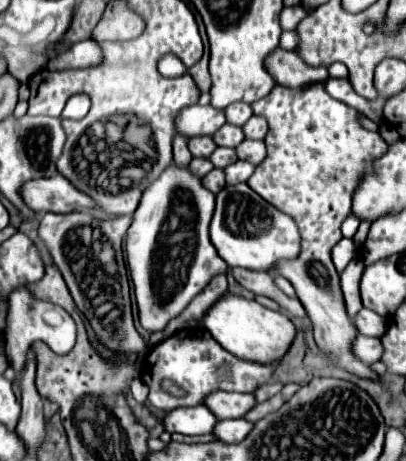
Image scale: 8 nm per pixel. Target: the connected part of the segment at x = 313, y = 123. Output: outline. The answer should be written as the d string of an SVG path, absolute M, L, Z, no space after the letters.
M310 83L298 89L288 89L282 85L276 85L270 95L266 95L264 99L252 103L254 115L262 115L268 121L268 135L266 135L266 145L268 145L268 155L266 159L256 167L256 173L248 179L248 185L262 197L266 199L270 205L274 205L276 209L280 209L282 213L290 215L300 231L302 237L302 245L300 245L300 255L296 259L280 259L280 263L276 263L274 273L286 277L294 289L298 299L302 301L312 327L314 327L314 339L318 343L320 349L328 351L336 363L350 371L356 373L360 377L376 377L368 365L364 365L362 361L358 361L352 353L350 353L350 345L356 337L356 327L350 321L350 317L346 315L344 309L344 299L342 299L342 291L340 291L340 277L334 269L332 263L332 247L342 239L340 233L340 225L344 221L344 217L348 215L350 207L352 207L352 193L360 181L360 177L372 167L372 161L378 159L380 155L384 155L384 151L388 149L388 143L380 137L380 133L376 131L368 131L358 123L358 113L356 109L348 107L342 101L332 99L326 91L324 91L324 83Z

